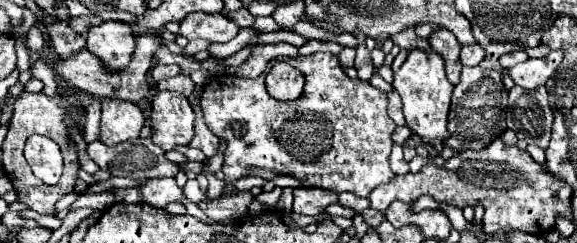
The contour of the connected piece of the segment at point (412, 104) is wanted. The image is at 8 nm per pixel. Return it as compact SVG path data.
M414 49L406 57L404 65L400 67L398 73L394 73L392 81L394 89L402 97L404 105L404 117L406 125L424 141L434 145L438 151L442 149L442 141L448 139L448 129L446 129L446 119L448 119L448 109L450 109L450 97L454 85L448 81L444 73L444 59L436 51L420 51Z

